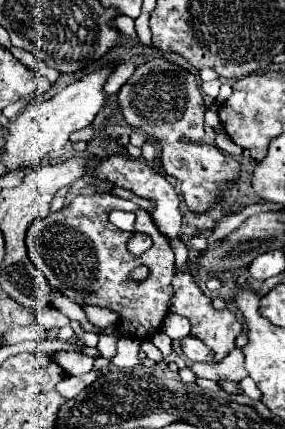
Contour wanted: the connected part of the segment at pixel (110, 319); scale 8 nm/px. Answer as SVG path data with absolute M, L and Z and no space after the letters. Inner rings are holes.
M84 305L82 307L88 321L96 327L110 327L110 325L116 325L120 321L120 315L108 307L92 307L92 305Z

